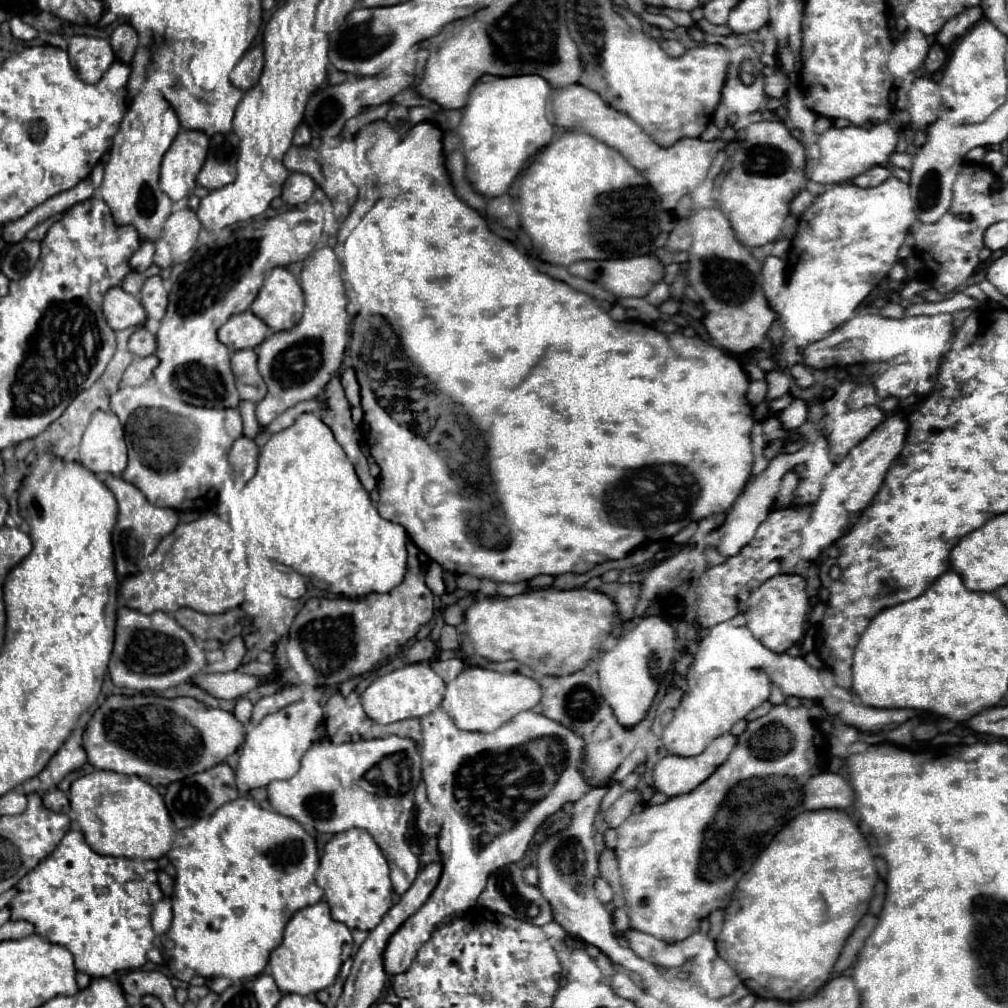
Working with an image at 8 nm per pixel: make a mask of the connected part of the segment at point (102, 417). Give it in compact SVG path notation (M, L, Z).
M96 409L90 417L90 423L84 431L82 443L80 443L80 461L82 465L86 465L90 471L94 473L102 473L102 471L110 471L114 475L120 475L126 467L126 443L124 443L124 429L120 419L116 417L116 413L112 411L102 411Z

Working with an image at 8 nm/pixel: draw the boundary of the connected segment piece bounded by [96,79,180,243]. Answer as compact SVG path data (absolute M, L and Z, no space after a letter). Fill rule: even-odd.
M150 79L128 107L120 123L120 131L114 137L110 159L104 165L104 179L96 193L110 207L116 225L132 225L138 231L142 243L156 241L162 233L162 223L172 213L172 201L168 195L164 195L164 191L160 191L158 171L160 161L178 131L180 123L174 109L156 89L154 79Z

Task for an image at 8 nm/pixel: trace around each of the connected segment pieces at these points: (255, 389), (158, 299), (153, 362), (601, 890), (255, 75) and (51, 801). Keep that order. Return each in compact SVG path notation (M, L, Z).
M244 349L232 353L232 371L236 375L236 389L240 393L240 399L258 403L264 397L264 379L260 379L258 367L256 367L258 355L254 349Z
M160 277L146 279L142 293L140 293L140 301L150 319L160 321L164 317L166 307L168 307L168 291L164 289L164 283Z
M148 355L148 357L136 357L130 367L126 369L124 377L122 377L122 383L124 385L144 385L152 379L152 373L154 369L158 367L158 359L156 355Z
M596 877L594 889L596 889L596 897L598 897L602 903L612 901L612 887L610 887L602 877Z
M258 45L258 47L252 47L244 53L244 57L232 69L230 79L236 87L246 91L258 83L262 67L264 67L264 49L262 49L262 45Z
M52 789L48 793L42 795L44 799L44 805L52 811L58 811L58 813L68 813L70 811L70 801L68 801L68 795L60 789Z

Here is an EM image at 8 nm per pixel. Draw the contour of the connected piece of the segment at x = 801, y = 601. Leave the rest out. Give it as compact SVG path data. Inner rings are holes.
M776 575L758 589L752 591L746 587L740 593L740 609L748 621L746 627L764 647L776 653L786 653L804 635L808 607L810 603L806 595L806 581L800 575Z

